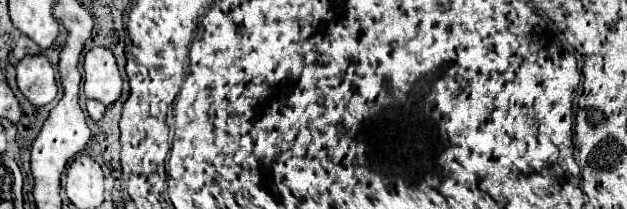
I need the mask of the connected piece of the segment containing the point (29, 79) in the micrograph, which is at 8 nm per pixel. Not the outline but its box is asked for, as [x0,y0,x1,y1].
[17,53,57,107]

